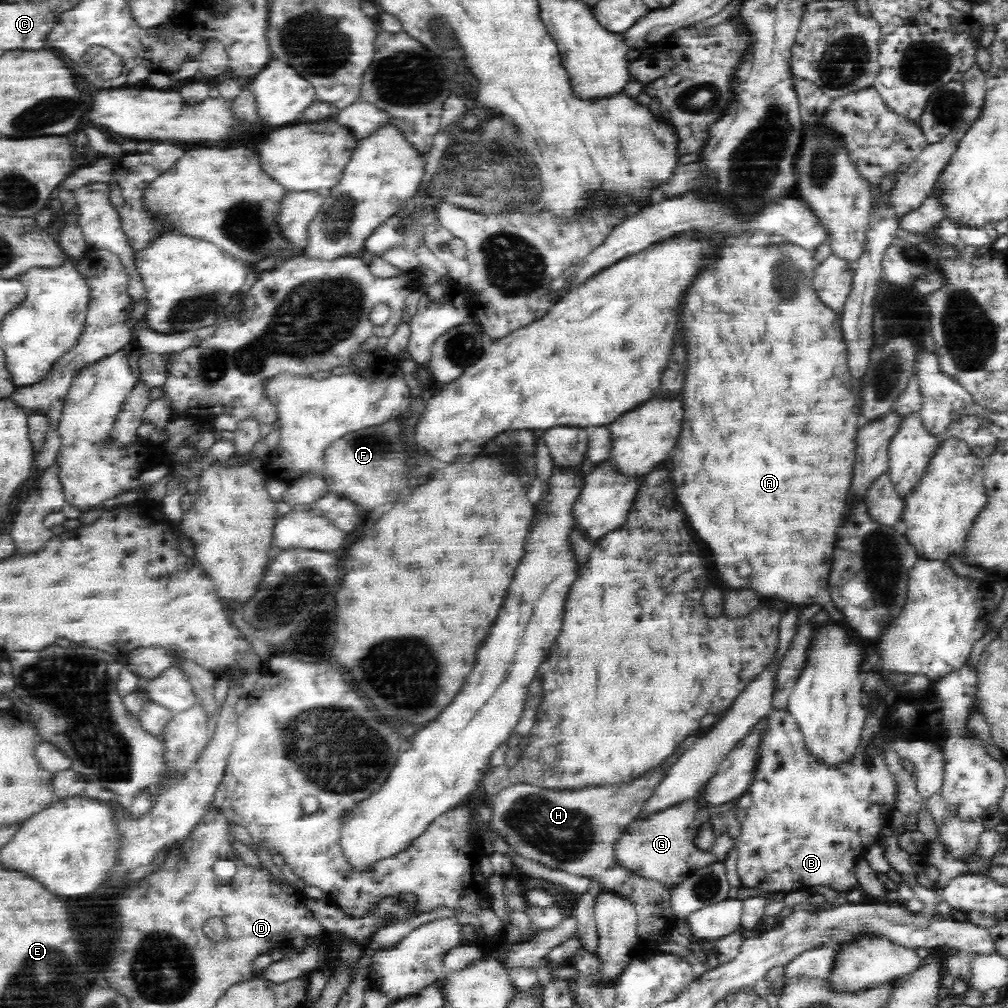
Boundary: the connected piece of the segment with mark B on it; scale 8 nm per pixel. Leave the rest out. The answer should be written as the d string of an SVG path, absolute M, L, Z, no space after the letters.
M772 709L765 722L767 726L759 736L756 748L755 773L747 790L752 796L752 805L745 809L747 815L735 846L738 858L734 865L742 887L785 894L816 886L829 886L836 892L861 889L854 868L856 859L870 843L878 840L880 830L888 827L896 808L895 782L882 753L861 744L850 762L838 768L828 768L817 764L806 752L797 722L787 709Z

